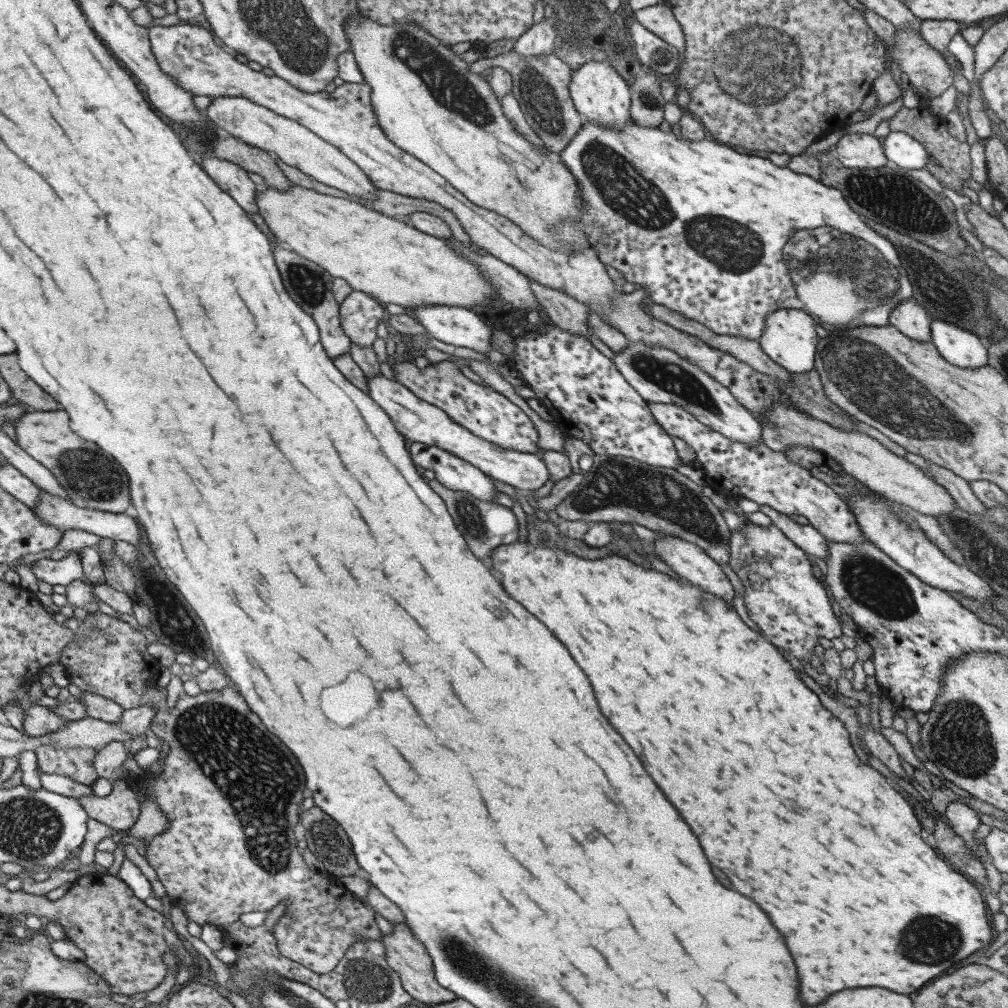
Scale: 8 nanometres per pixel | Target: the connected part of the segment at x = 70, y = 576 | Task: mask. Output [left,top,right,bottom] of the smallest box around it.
[28,550,83,585]

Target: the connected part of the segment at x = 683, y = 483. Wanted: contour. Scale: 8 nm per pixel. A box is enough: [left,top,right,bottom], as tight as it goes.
[555,455,729,565]

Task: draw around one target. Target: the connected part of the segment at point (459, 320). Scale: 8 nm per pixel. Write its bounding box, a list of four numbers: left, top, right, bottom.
[412,304,493,356]

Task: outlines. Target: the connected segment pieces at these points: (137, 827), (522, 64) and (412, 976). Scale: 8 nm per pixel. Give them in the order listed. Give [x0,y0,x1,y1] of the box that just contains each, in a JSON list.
[[127,797,169,839],[489,49,585,155],[381,923,455,1006]]

